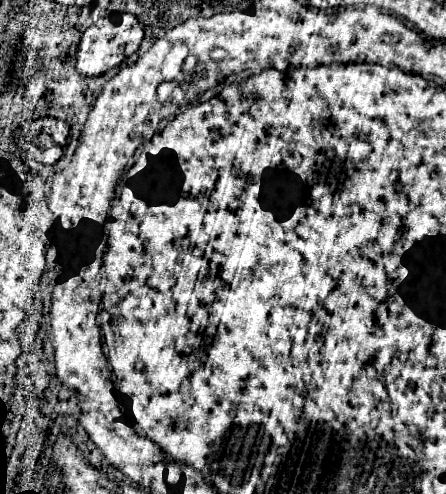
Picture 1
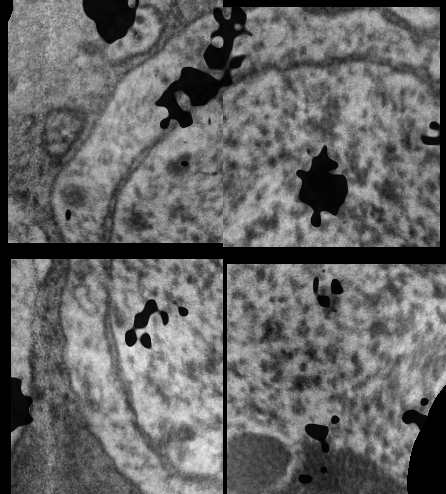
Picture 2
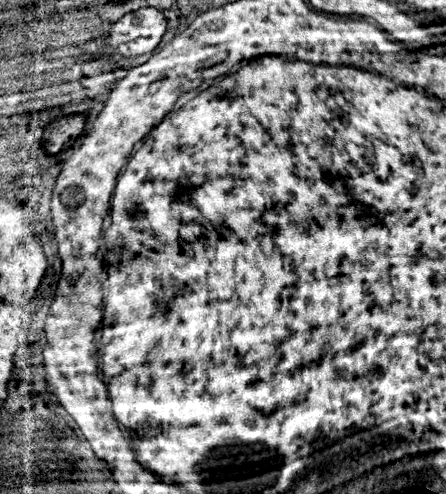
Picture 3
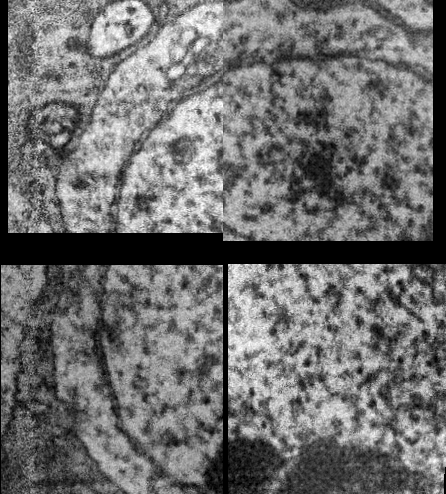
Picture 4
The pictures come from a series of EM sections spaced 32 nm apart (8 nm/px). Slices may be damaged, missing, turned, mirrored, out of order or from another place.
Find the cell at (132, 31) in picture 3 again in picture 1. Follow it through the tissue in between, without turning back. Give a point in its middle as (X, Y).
(112, 40)

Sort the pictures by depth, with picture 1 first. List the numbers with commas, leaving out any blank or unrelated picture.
1, 4, 2, 3

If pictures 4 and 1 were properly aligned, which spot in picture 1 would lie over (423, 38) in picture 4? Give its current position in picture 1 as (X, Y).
(437, 44)

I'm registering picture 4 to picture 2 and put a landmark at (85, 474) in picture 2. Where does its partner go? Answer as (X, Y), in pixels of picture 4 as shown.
(66, 477)

